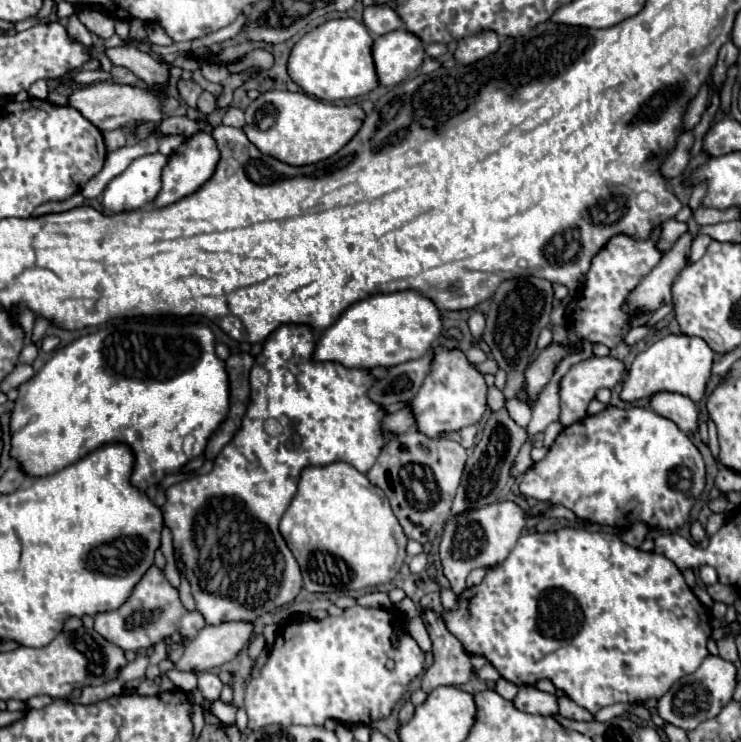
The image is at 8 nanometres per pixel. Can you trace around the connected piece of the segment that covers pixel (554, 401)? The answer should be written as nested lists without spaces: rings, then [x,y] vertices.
[[[586,342],[586,344],[584,344],[584,352],[580,352],[580,354],[570,354],[570,356],[566,356],[566,358],[558,364],[558,368],[556,368],[552,380],[550,380],[548,386],[542,390],[542,394],[540,394],[540,398],[538,398],[538,402],[536,402],[536,406],[532,408],[532,420],[530,420],[530,424],[528,424],[528,434],[530,434],[530,436],[542,432],[550,422],[556,422],[556,420],[560,418],[560,382],[562,382],[564,374],[566,374],[574,364],[578,364],[578,362],[582,362],[582,360],[591,357],[592,349],[593,344]]]

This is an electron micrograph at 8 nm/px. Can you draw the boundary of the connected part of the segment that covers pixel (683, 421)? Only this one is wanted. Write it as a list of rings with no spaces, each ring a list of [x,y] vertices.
[[[660,392],[650,398],[650,406],[654,412],[672,420],[684,432],[694,434],[698,430],[698,410],[696,410],[696,404],[688,396]]]

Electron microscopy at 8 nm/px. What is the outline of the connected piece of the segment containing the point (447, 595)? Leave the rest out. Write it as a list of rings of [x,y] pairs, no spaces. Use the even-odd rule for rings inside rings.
[[[450,588],[442,590],[442,606],[446,612],[454,612],[458,608],[458,596]]]

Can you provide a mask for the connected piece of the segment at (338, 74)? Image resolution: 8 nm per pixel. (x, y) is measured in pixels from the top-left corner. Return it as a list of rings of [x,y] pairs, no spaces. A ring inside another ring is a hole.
[[[336,18],[336,20],[328,20],[320,26],[316,26],[314,30],[306,32],[292,48],[290,58],[288,58],[288,76],[310,96],[318,98],[318,100],[348,100],[348,98],[356,98],[362,96],[370,90],[374,90],[378,86],[378,78],[376,78],[376,70],[374,70],[374,62],[372,62],[372,48],[374,38],[370,36],[368,28],[362,22],[356,22],[354,18]]]

